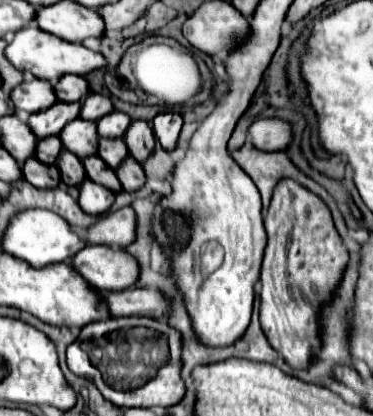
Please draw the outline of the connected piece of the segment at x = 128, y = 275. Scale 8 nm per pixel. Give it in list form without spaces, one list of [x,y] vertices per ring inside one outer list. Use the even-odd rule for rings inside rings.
[[[87,245],[71,263],[91,287],[101,293],[125,291],[139,279],[139,263],[125,249],[107,245]]]

